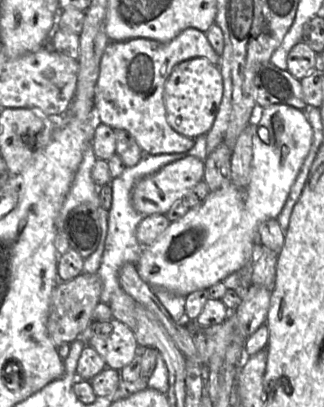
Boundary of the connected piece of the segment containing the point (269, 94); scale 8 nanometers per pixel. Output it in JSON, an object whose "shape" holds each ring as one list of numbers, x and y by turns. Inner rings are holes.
{"shape":[[271,61,256,65,254,86,256,103,263,108,274,104,286,104,301,110,307,108,300,80]]}

